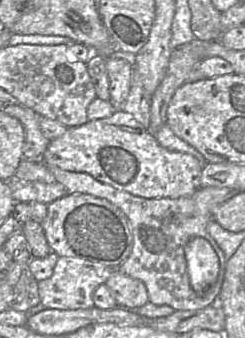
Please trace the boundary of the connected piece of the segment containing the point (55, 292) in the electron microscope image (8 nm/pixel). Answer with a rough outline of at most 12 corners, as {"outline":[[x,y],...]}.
{"outline":[[59,257],[38,282],[46,309],[96,307],[113,268]]}

